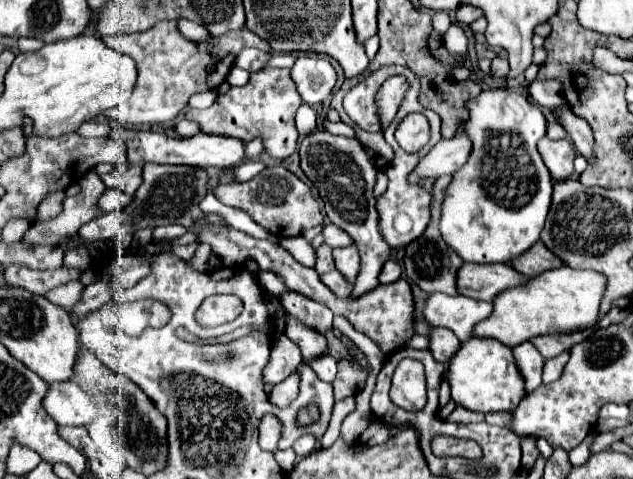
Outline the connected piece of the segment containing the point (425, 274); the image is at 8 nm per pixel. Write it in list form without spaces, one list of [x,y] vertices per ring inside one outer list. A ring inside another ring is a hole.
[[[446,179],[436,183],[432,195],[434,195],[434,201],[432,201],[432,217],[430,217],[430,223],[426,227],[426,231],[414,239],[408,247],[406,247],[406,257],[404,257],[404,269],[406,269],[406,277],[410,283],[416,283],[422,291],[426,293],[434,293],[434,291],[440,291],[440,293],[446,293],[446,295],[458,295],[456,293],[456,273],[462,265],[462,259],[450,249],[446,247],[446,243],[442,241],[440,237],[440,231],[438,231],[438,221],[440,221],[440,201],[442,201],[442,189],[446,185]]]

